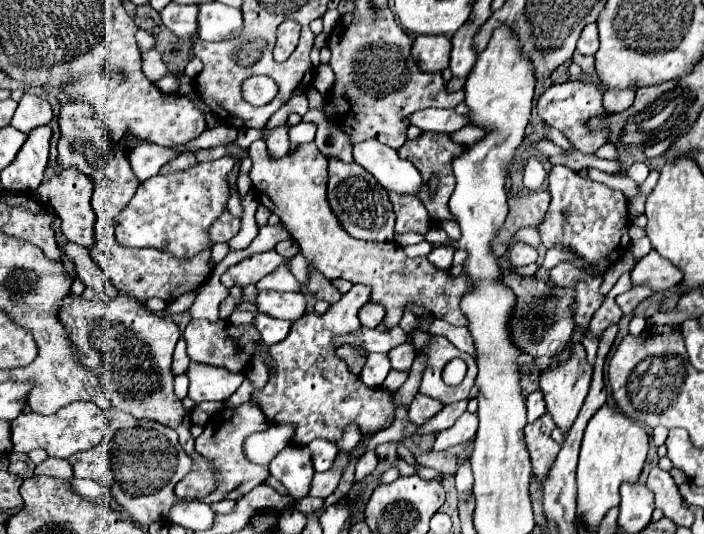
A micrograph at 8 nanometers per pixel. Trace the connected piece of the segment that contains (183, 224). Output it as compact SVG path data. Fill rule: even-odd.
M224 156L212 162L200 162L184 172L170 176L156 174L140 182L130 204L116 216L116 240L132 248L158 248L178 258L192 258L210 244L208 228L222 214L228 198L228 174L234 168L234 158Z

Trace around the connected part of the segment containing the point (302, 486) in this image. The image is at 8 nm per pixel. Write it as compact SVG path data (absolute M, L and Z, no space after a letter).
M289 444L269 465L270 474L280 480L294 500L300 500L310 490L314 476L311 452L308 446Z

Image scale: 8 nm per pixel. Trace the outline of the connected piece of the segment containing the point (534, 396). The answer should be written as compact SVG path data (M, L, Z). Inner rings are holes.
M540 390L532 392L526 400L527 408L527 422L532 423L534 420L538 420L544 412L546 412L546 404L544 404L544 396Z

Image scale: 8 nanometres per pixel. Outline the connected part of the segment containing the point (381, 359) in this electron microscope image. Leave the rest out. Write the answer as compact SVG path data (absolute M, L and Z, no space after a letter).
M370 354L368 362L360 374L360 380L368 386L368 388L380 388L384 378L390 372L390 362L388 362L388 354Z

